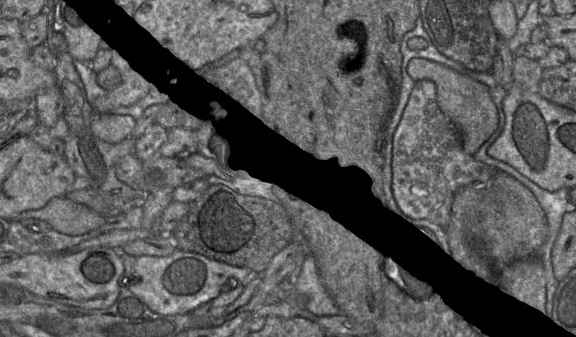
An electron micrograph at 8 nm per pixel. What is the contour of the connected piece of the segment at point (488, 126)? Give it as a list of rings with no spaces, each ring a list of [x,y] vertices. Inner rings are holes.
[[[414,58],[408,64],[408,74],[417,82],[431,80],[436,85],[437,104],[457,128],[463,150],[474,156],[498,127],[498,113],[486,85],[434,61]]]

